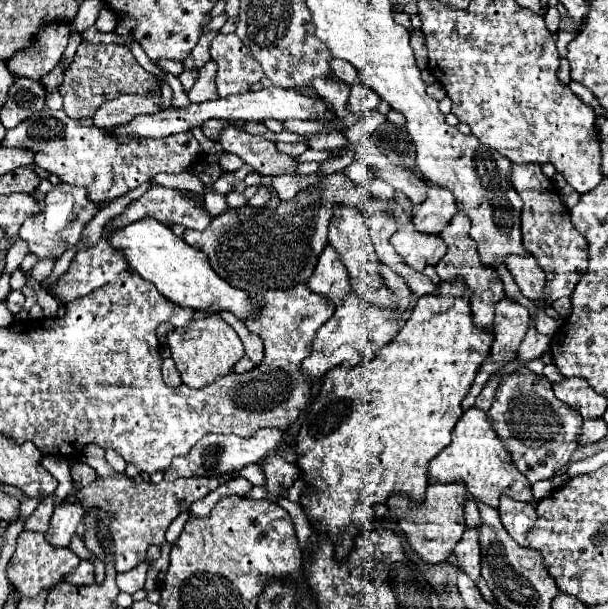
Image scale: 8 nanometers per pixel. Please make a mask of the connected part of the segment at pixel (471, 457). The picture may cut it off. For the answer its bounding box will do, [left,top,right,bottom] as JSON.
[429,407,531,509]

